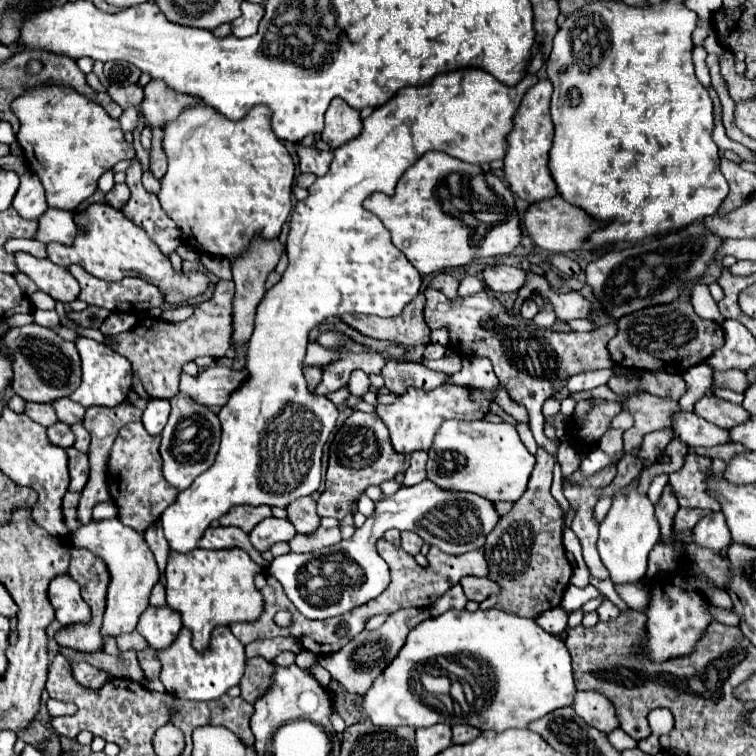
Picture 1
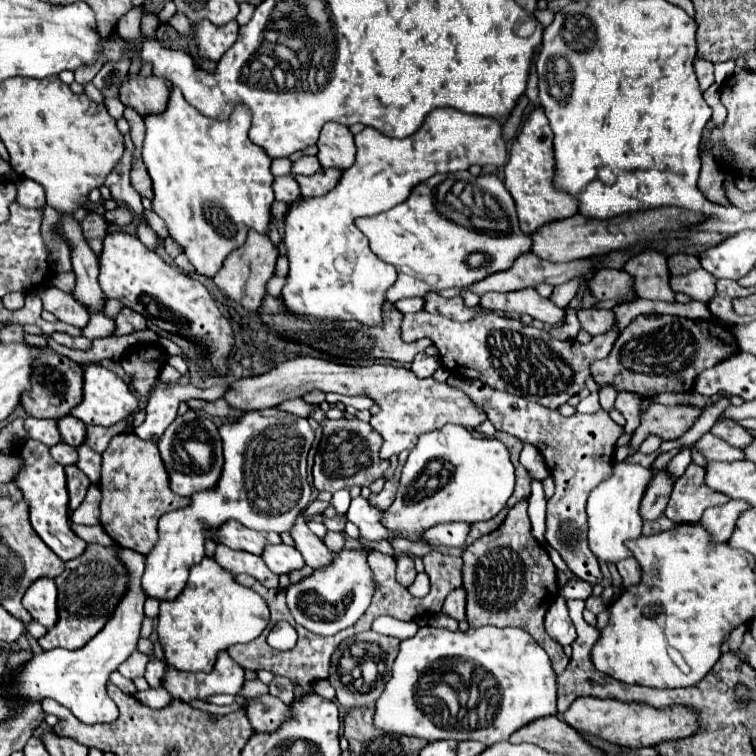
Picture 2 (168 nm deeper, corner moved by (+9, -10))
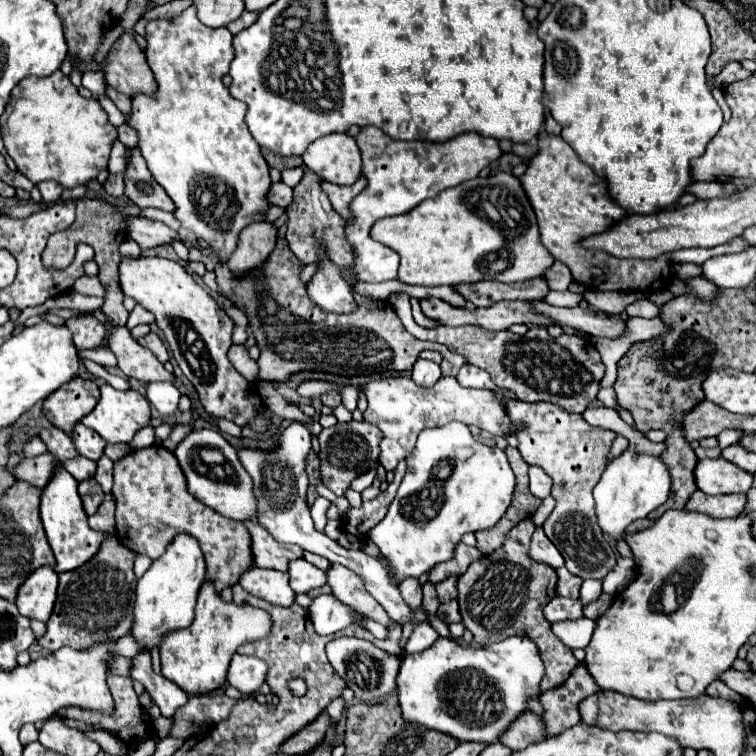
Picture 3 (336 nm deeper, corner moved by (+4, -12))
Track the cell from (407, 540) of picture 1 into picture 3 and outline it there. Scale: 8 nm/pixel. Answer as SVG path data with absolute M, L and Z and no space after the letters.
M406 580L402 586L400 586L400 592L402 592L402 598L404 602L416 610L422 606L422 588L418 584L418 580Z

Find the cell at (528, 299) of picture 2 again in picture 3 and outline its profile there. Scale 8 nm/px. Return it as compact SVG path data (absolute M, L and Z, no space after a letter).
M534 300L536 312L546 312L546 316L552 316L562 326L572 326L580 332L586 332L596 338L620 338L626 330L626 322L618 316L610 316L604 312L596 312L592 308L556 308L548 306L544 300Z

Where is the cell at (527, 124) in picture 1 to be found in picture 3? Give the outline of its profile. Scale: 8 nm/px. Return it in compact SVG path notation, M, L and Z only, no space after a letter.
M542 134L538 136L538 146L540 152L532 158L528 164L526 174L520 178L522 186L532 202L532 208L538 218L540 226L540 236L542 244L548 248L548 252L566 264L572 272L572 278L590 290L658 290L666 286L666 280L670 278L670 268L678 262L694 262L694 264L704 264L712 256L720 254L732 254L732 252L742 252L750 248L750 244L744 238L734 238L726 244L714 246L714 248L692 248L692 250L680 250L680 252L670 252L664 256L658 256L654 260L620 260L610 256L604 250L588 250L582 248L580 242L588 236L602 234L608 228L612 228L616 222L628 216L628 212L616 204L608 192L608 182L602 180L600 176L594 174L594 170L584 164L576 152L560 138L560 136L550 136Z

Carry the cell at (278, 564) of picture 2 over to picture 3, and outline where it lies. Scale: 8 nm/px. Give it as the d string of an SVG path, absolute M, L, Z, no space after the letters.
M304 558L292 560L288 574L290 574L290 586L292 586L292 590L296 594L308 594L310 590L320 588L320 586L324 586L328 582L326 572L318 570L310 562L306 562Z

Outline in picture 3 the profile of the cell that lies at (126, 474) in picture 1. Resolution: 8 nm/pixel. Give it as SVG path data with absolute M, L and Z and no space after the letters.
M150 446L144 450L136 450L132 454L128 454L124 460L118 460L114 464L114 488L112 494L116 498L116 534L120 538L120 542L124 546L128 546L130 550L138 552L138 554L146 554L152 560L160 558L168 544L174 540L176 534L190 534L198 540L200 550L204 554L206 560L206 582L212 582L216 592L220 594L224 588L234 586L240 582L240 576L250 570L254 566L254 558L252 558L252 548L250 548L250 534L244 528L242 522L236 520L228 520L224 516L220 516L218 512L212 512L208 506L200 504L186 486L186 476L180 468L180 464L176 462L176 456L172 452L168 452L164 446Z

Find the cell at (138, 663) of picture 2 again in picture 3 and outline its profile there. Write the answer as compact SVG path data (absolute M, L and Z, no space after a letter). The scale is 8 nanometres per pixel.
M112 656L112 658L108 658L108 670L112 674L130 676L130 658L124 658L124 656Z

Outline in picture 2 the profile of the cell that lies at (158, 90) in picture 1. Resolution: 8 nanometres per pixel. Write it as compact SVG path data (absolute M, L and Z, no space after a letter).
M127 78L127 82L121 86L119 100L125 106L131 106L137 114L163 114L167 110L167 100L171 96L171 88L163 78Z

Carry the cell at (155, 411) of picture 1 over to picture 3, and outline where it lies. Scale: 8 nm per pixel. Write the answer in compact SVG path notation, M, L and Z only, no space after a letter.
M152 382L146 384L146 398L162 416L166 416L178 410L180 392L172 382Z

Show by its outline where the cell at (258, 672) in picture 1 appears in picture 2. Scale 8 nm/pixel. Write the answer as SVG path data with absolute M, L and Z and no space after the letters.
M261 694L261 696L245 700L243 710L247 712L251 726L263 732L275 730L275 726L279 726L279 722L283 722L289 716L287 706L271 694Z

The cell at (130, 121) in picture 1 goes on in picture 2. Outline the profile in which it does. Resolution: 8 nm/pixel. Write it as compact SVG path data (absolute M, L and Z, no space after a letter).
M105 98L105 108L107 108L107 112L109 112L115 120L123 118L125 106L123 106L123 102L121 102L119 98Z

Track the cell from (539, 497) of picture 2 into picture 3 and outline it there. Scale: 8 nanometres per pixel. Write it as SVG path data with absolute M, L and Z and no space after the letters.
M536 528L534 536L532 536L532 542L530 542L530 550L528 550L528 556L538 562L538 564L548 564L550 568L560 568L564 566L564 558L562 554L556 550L556 546L546 538L544 530L542 528Z

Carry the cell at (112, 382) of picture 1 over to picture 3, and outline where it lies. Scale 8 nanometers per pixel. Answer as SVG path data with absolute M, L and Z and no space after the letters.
M110 384L100 386L100 392L102 392L102 398L100 398L98 406L88 416L84 416L82 424L88 426L88 428L92 428L94 432L98 432L108 444L120 444L120 442L130 444L132 438L134 438L134 434L140 428L150 426L150 418L152 418L150 404L148 404L148 400L140 392L136 392L136 390L120 392L120 390L112 388Z

